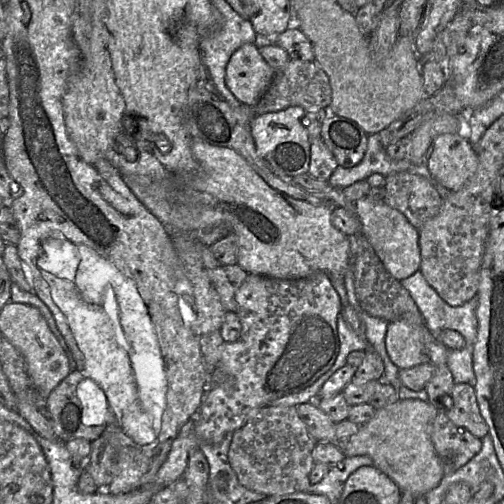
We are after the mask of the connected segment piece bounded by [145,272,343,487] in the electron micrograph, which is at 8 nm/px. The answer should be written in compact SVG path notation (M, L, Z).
M317 272L306 278L290 279L290 280L276 279L259 274L248 274L246 280L243 282L243 284L240 286L240 288L236 293L236 302L237 302L236 313L240 318L242 331L239 339L236 340L235 342L226 343L222 351L219 364L221 364L224 367L224 372L225 372L224 382L222 382L220 385L209 386L203 398L202 401L203 404L199 408L200 415L198 417L198 422L195 426L194 432L192 432L191 430L191 433L181 434L175 439L175 441L171 446L166 461L163 463L163 465L157 472L154 480L152 481L152 483L147 484L145 486L164 487L177 481L182 477L187 467L189 454L192 450L200 448L201 444L219 444L220 442L223 441L223 439L228 433L233 434L238 428L241 427L249 412L257 408L273 406L273 403L275 401L292 394L299 393L302 390L306 389L307 387L311 386L323 374L325 374L327 371L331 369L331 367L333 366L333 364L337 359L340 347L339 336L338 336L338 318L340 316L340 312L343 306L337 291L335 290L330 281L329 276L324 272Z

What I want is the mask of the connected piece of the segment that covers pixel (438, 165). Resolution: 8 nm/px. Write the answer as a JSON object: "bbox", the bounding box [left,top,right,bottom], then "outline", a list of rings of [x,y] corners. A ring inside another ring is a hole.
{"bbox":[424,132,478,192],"outline":[[[458,132],[439,135],[433,142],[433,149],[428,149],[424,164],[432,178],[442,187],[455,192],[460,190],[474,175],[478,168],[478,158],[470,142]]]}

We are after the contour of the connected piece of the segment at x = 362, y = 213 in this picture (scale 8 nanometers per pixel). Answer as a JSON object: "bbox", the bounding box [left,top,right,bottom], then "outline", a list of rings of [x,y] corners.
{"bbox":[355,197,421,281],"outline":[[[362,197],[356,202],[355,215],[360,223],[360,232],[370,243],[387,272],[398,281],[417,272],[421,264],[419,229],[415,228],[400,211],[383,200]]]}

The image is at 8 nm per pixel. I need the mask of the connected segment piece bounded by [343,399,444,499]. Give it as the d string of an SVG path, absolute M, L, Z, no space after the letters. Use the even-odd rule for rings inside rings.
M397 400L376 410L374 417L351 437L343 453L346 457L369 456L378 470L391 478L401 492L409 492L414 499L424 497L441 482L444 473L432 444L432 427L439 414L429 401Z

